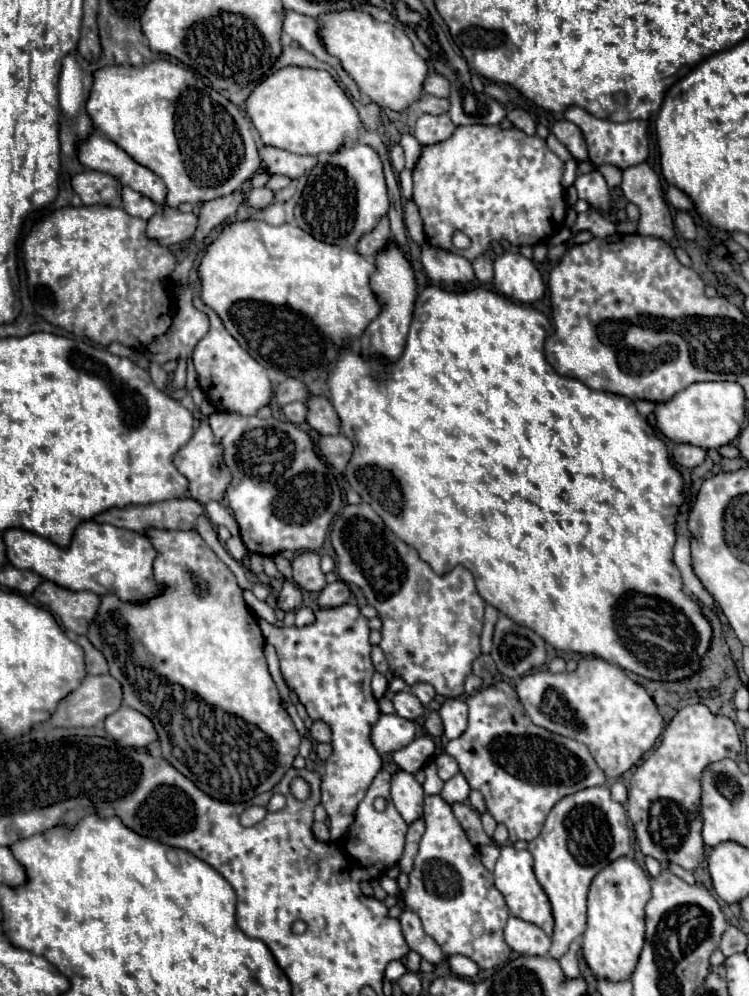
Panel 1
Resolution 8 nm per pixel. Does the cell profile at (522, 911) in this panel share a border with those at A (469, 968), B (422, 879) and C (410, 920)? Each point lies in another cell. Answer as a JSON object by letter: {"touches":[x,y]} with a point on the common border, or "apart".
{"A":"apart","B":{"touches":[501,894]},"C":"apart"}

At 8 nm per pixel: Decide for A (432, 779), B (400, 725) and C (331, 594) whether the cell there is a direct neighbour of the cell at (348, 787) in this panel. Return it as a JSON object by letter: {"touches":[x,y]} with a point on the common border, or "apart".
{"A":"apart","B":{"touches":[371,740]},"C":{"touches":[335,606]}}

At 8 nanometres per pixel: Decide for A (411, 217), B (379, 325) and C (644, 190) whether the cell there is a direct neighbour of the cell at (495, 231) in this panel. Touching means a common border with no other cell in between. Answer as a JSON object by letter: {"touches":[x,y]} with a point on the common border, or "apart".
{"A":{"touches":[420,217]},"B":"apart","C":"apart"}

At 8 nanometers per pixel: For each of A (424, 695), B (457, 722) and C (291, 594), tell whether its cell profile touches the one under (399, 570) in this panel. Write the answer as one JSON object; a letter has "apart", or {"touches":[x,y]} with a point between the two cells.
{"A":{"touches":[427,683]},"B":{"touches":[455,697]},"C":"apart"}

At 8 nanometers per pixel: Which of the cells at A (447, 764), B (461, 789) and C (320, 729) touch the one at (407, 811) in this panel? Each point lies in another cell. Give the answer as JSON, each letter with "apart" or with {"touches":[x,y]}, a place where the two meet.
{"A":"apart","B":"apart","C":"apart"}

